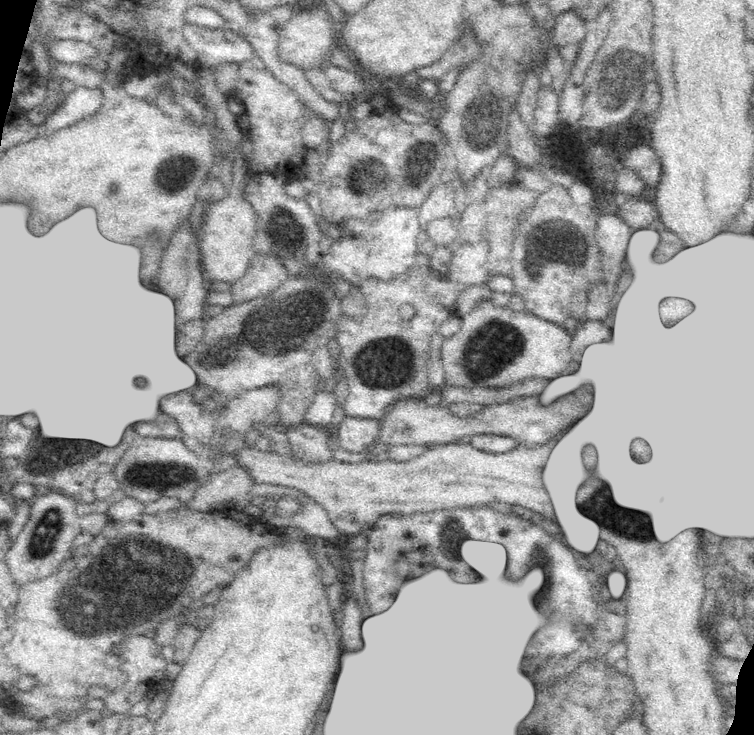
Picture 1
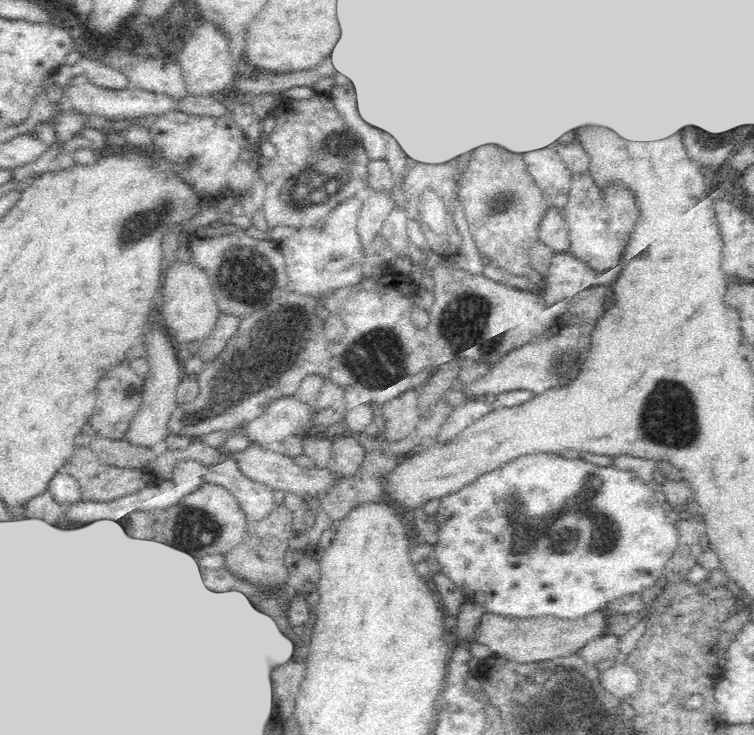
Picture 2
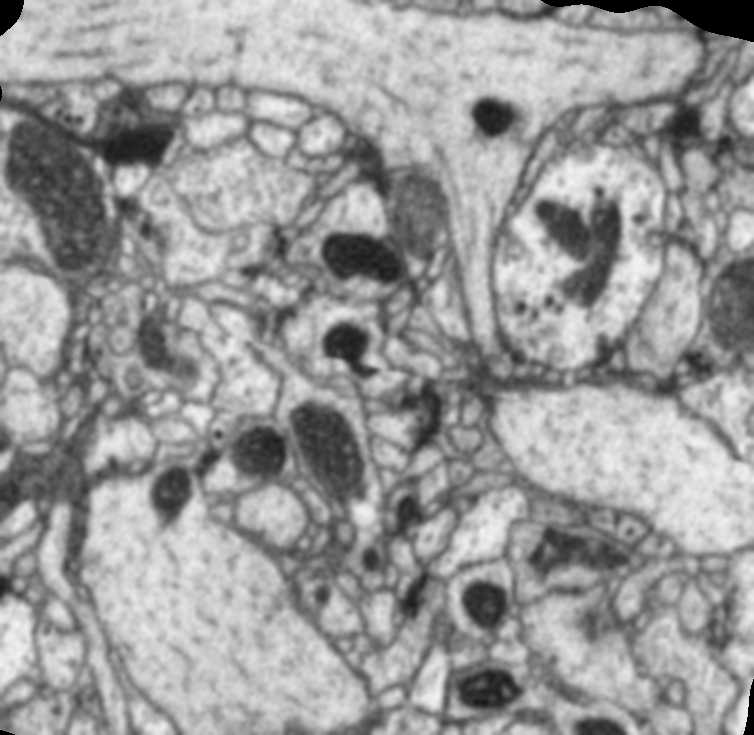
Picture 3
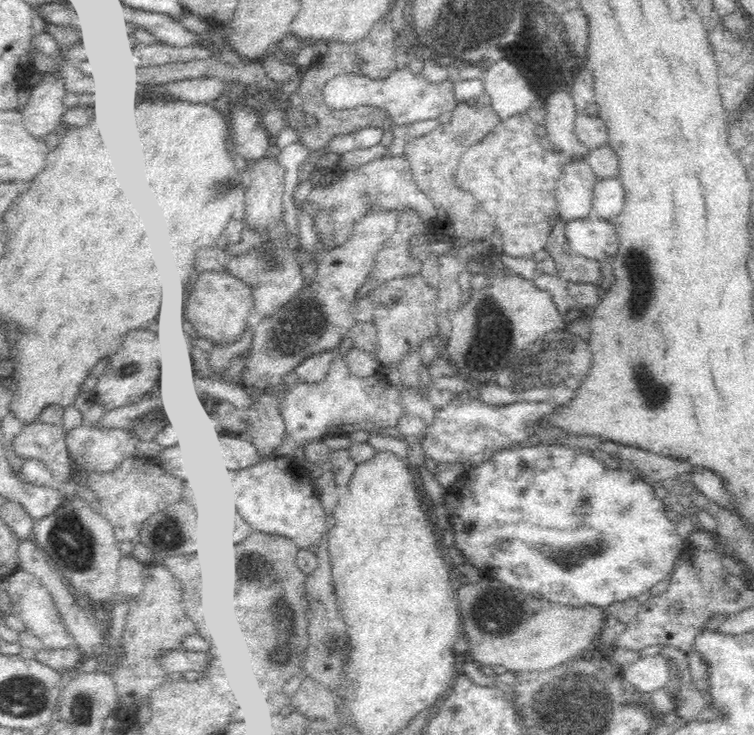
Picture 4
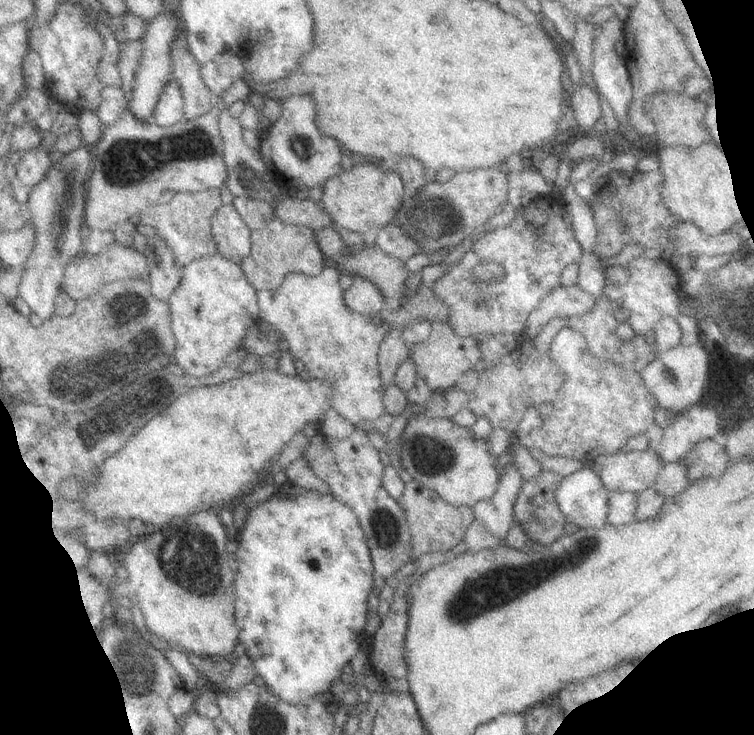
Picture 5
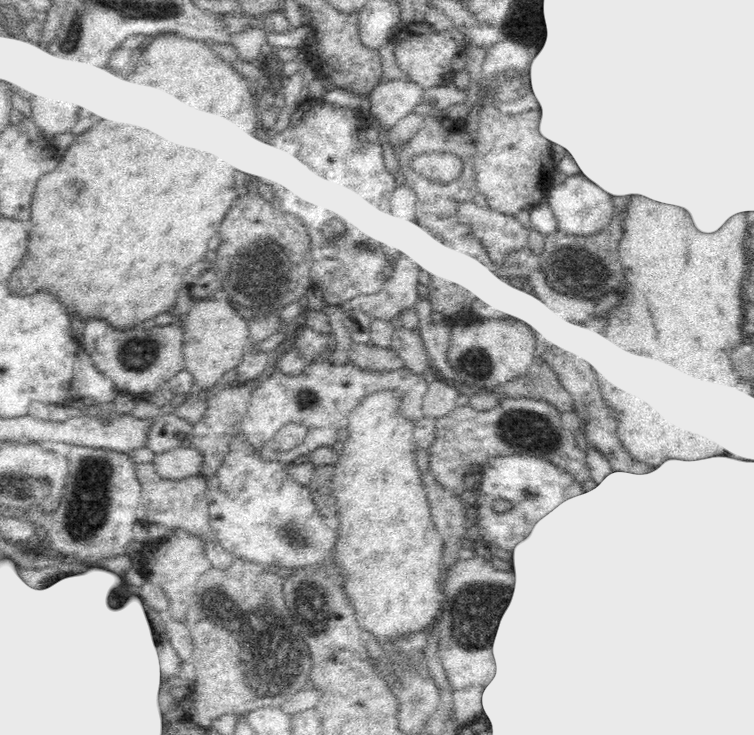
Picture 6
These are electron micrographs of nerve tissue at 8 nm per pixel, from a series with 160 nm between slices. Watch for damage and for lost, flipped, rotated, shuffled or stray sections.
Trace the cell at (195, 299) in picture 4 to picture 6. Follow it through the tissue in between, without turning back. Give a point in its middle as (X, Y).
(215, 336)

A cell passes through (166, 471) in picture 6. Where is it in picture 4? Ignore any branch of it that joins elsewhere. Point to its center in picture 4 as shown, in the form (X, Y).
(230, 453)

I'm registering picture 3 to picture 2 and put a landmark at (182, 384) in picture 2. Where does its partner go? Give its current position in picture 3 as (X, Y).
(340, 547)

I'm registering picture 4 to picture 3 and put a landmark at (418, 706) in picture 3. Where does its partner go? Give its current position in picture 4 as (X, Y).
(42, 506)

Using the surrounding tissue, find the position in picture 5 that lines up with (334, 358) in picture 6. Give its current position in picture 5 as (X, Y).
(379, 324)

